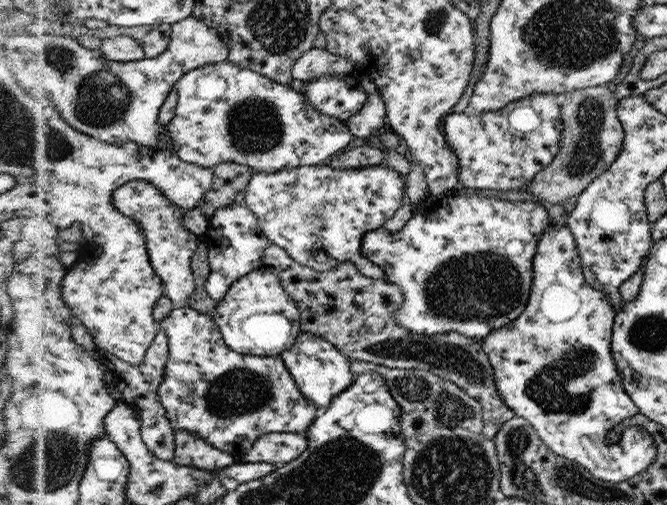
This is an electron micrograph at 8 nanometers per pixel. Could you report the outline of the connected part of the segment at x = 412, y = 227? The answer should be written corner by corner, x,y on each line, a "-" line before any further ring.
446,191
438,195
428,194
414,211
407,224
396,232
388,232
383,226
375,231
367,233
363,238
362,253
368,256
372,262
385,270
386,280
396,284
405,294
405,302
397,310
397,321
410,332
421,335
437,335
447,332
459,332
470,338
483,339
488,333
510,324
518,318
525,309
533,282
533,265
535,254
538,252
539,240
549,225
549,214
540,203
532,201
508,201
497,197
484,197
478,193
468,192
468,195
455,194
454,191

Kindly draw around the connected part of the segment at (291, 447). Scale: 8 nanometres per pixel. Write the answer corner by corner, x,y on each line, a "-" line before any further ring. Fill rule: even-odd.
270,433
256,441
254,448
245,455
245,462
271,462
282,465
296,460
309,444
303,433

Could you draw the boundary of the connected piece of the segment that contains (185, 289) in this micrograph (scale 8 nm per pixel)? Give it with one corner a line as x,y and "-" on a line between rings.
147,180
132,181
119,188
113,201
116,208
136,219
145,230
152,264
166,285
165,295
179,306
188,305
198,288
192,258
211,225
207,214
200,207
188,210
175,206
162,190

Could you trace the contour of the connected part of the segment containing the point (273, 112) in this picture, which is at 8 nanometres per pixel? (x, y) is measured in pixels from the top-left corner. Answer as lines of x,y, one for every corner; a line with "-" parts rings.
226,60
208,64
186,74
176,86
179,105
176,118
170,123
172,151
186,162
209,169
223,162
239,162
253,166
259,172
279,172
303,166
324,164
326,158
342,150
352,134
344,121
336,120
316,110
308,98
296,92
290,85
278,83
254,70
244,69
239,64

